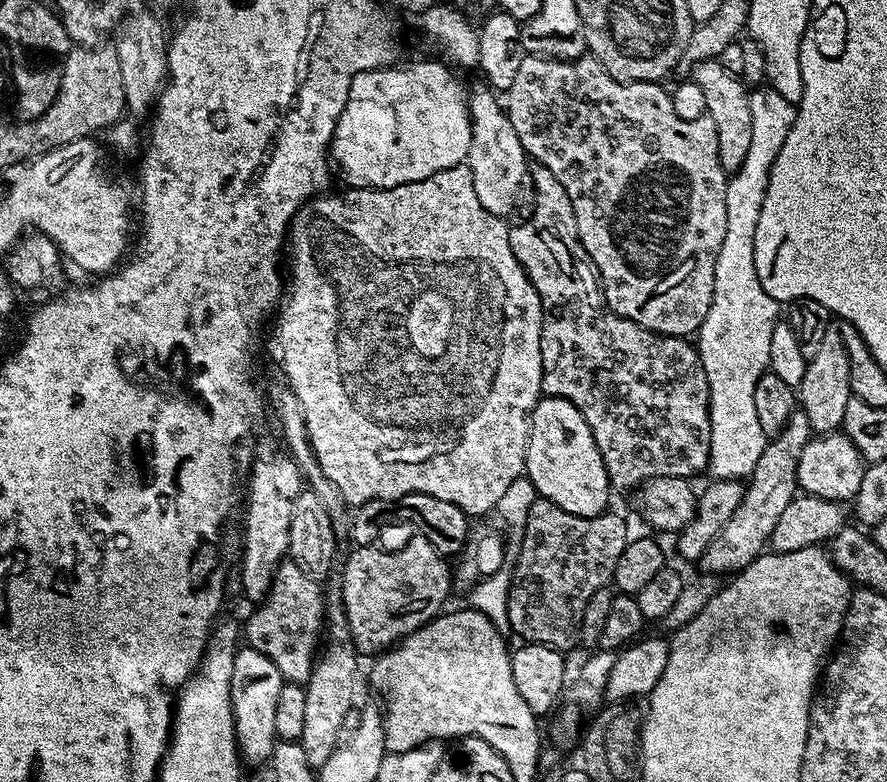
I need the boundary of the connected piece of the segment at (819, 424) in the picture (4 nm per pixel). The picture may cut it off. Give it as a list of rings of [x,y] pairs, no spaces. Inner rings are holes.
[[[829,323],[818,354],[808,360],[806,374],[798,389],[798,408],[806,414],[813,433],[827,434],[837,431],[844,423],[846,402],[853,396],[850,390],[850,360],[846,358],[846,346],[842,342],[840,324]]]

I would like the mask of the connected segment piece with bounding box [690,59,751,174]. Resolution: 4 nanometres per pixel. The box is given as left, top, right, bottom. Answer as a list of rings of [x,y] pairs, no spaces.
[[[719,59],[698,62],[690,69],[690,79],[702,90],[706,98],[706,115],[714,118],[714,130],[718,130],[718,162],[725,174],[739,170],[750,150],[751,118],[750,88],[740,76],[730,74]]]

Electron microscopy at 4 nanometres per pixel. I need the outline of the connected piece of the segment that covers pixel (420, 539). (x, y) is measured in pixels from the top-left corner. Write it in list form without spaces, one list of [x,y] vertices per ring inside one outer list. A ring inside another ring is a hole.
[[[416,534],[397,552],[380,547],[353,547],[344,564],[344,582],[340,586],[340,596],[344,599],[342,611],[348,619],[350,639],[360,654],[383,654],[411,632],[435,620],[445,607],[448,591],[454,588],[449,561],[424,535]]]

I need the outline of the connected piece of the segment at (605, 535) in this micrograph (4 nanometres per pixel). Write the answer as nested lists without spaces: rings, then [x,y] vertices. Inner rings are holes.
[[[537,498],[528,511],[520,550],[514,556],[516,568],[513,567],[511,569],[512,585],[508,591],[508,628],[511,631],[516,631],[521,636],[519,638],[521,641],[529,644],[545,644],[551,648],[556,648],[562,653],[571,653],[571,648],[577,647],[580,639],[580,623],[583,621],[583,611],[586,610],[586,606],[594,592],[599,590],[599,588],[605,587],[611,581],[614,574],[614,566],[618,566],[618,557],[622,555],[622,550],[626,550],[629,539],[630,533],[628,533],[627,522],[622,517],[615,516],[612,510],[605,511],[598,516],[579,516],[578,514],[570,514],[566,510],[562,510],[562,506],[554,506],[554,502]]]

